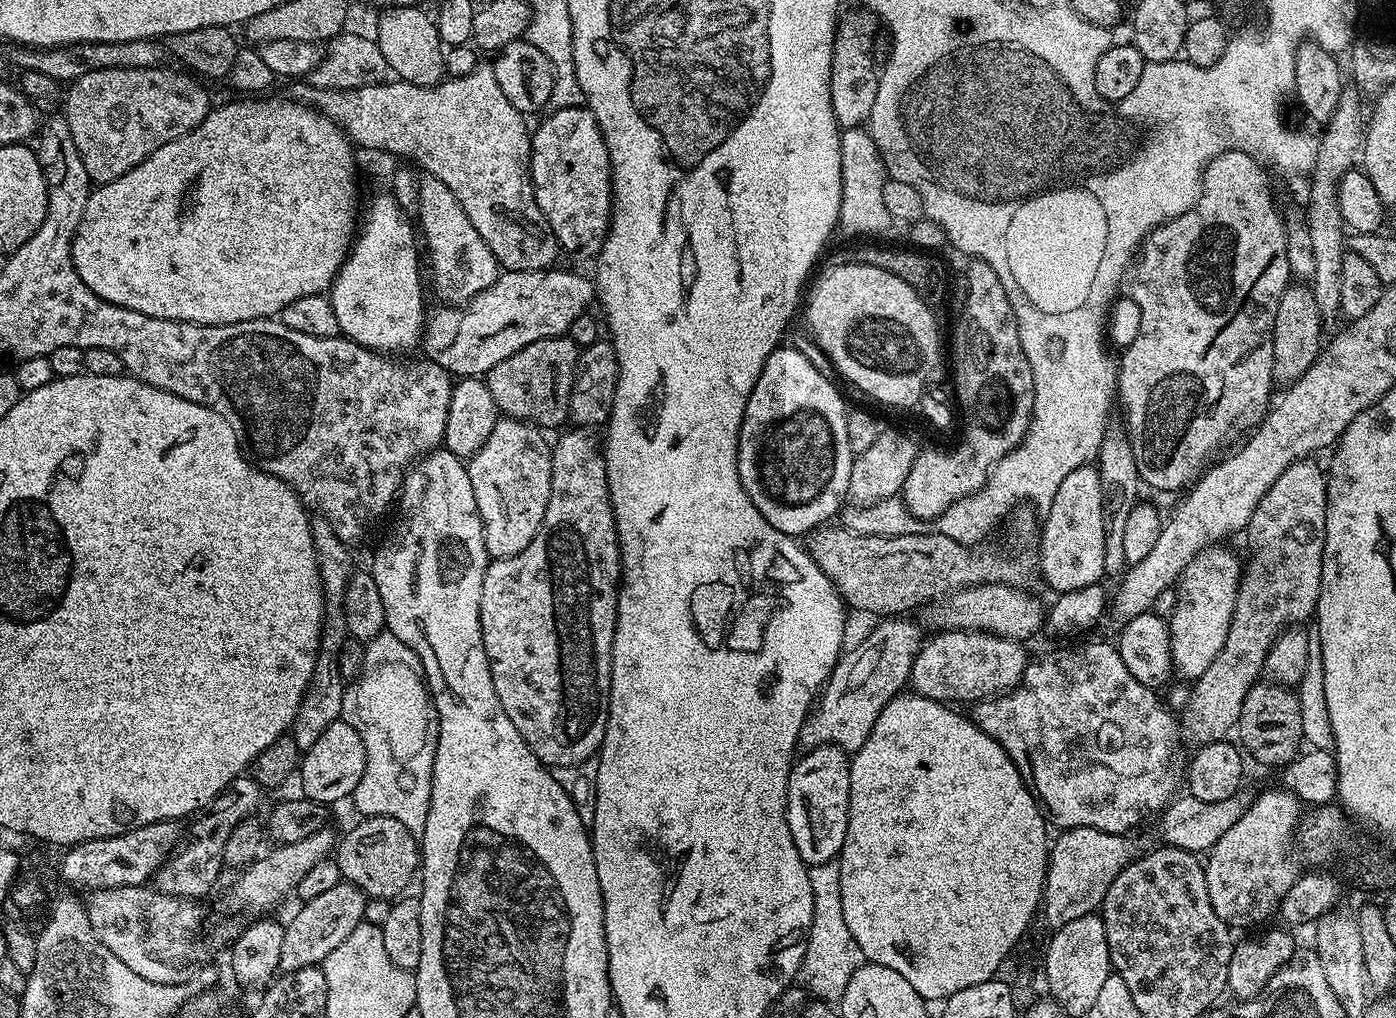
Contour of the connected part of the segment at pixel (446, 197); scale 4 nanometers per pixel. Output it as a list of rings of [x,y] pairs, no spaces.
[[[424,174],[418,180],[418,221],[422,240],[428,243],[428,256],[432,259],[432,284],[448,306],[464,306],[479,292],[486,290],[498,275],[498,265],[490,246],[482,242],[482,234],[474,230],[474,222],[466,218],[462,202],[454,198],[446,182]]]

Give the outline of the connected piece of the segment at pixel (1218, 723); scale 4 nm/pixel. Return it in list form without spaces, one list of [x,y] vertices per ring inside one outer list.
[[[1305,458],[1302,460],[1295,460],[1289,468],[1282,470],[1282,474],[1278,474],[1278,482],[1274,482],[1274,486],[1270,486],[1270,490],[1266,490],[1266,494],[1262,498],[1262,502],[1258,502],[1258,506],[1254,510],[1254,514],[1250,518],[1248,527],[1246,529],[1246,537],[1248,536],[1248,560],[1246,556],[1246,563],[1242,568],[1242,575],[1240,577],[1240,585],[1236,591],[1236,601],[1234,602],[1234,614],[1230,618],[1230,630],[1226,634],[1226,642],[1222,646],[1222,650],[1218,650],[1218,658],[1214,658],[1214,662],[1210,662],[1210,666],[1206,666],[1206,670],[1197,678],[1191,685],[1192,693],[1188,696],[1188,705],[1184,708],[1184,724],[1182,720],[1182,732],[1193,740],[1193,745],[1199,746],[1201,744],[1213,744],[1219,740],[1225,739],[1237,727],[1239,722],[1239,715],[1242,712],[1242,704],[1246,700],[1249,691],[1261,679],[1264,671],[1264,663],[1268,657],[1268,652],[1274,646],[1280,633],[1288,626],[1300,626],[1305,622],[1303,620],[1311,621],[1316,614],[1316,603],[1320,597],[1320,587],[1322,586],[1322,558],[1324,557],[1324,535],[1326,534],[1326,510],[1328,509],[1328,477],[1323,467],[1319,468],[1315,464],[1315,459]]]

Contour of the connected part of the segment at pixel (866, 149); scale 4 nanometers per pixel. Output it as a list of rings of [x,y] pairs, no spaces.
[[[862,126],[843,129],[840,136],[840,153],[843,196],[839,210],[839,233],[846,236],[868,236],[886,231],[894,224],[894,219],[884,204],[884,188],[889,175],[871,133]]]

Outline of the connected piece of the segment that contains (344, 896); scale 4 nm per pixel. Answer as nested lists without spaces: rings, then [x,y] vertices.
[[[347,882],[333,886],[318,898],[303,901],[299,905],[300,909],[293,914],[292,921],[284,924],[280,972],[323,965],[330,950],[335,950],[350,935],[350,930],[354,930],[354,926],[358,926],[365,919],[364,903],[366,897],[362,889]]]

